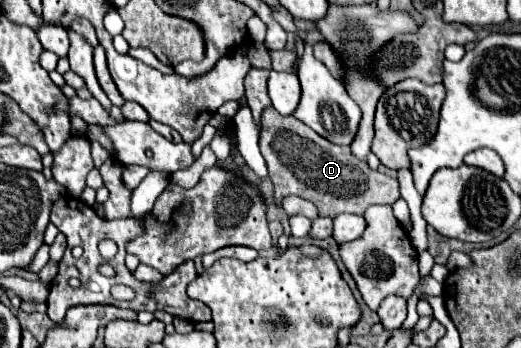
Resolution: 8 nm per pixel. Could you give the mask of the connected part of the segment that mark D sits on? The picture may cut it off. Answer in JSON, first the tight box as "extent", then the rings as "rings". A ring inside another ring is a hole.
{"extent":[260,106,400,218],"rings":[[[272,106],[260,118],[260,152],[266,160],[268,176],[274,182],[276,202],[282,202],[288,194],[296,194],[316,204],[322,216],[334,218],[342,212],[362,214],[372,204],[394,204],[400,198],[396,178],[372,170],[350,152],[350,146],[322,140],[312,128],[306,128],[294,116],[280,116]]]}

